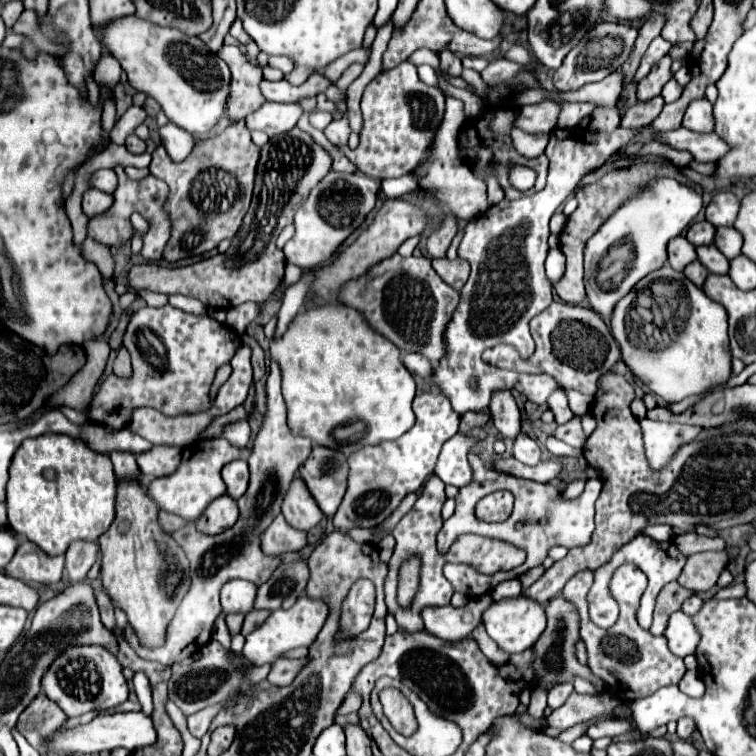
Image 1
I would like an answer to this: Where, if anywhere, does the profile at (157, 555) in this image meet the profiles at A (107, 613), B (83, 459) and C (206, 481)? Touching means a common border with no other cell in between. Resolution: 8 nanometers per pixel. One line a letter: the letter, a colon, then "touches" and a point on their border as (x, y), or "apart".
A: touches (107, 594)
B: touches (113, 519)
C: touches (152, 499)

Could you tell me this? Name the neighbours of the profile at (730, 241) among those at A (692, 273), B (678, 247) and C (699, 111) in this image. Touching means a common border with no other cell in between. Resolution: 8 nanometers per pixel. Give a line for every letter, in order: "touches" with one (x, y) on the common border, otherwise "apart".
A: apart
B: apart
C: apart

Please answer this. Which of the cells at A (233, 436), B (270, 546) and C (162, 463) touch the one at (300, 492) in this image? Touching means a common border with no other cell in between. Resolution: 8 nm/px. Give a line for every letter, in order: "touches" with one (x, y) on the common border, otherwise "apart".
A: apart
B: touches (292, 526)
C: apart

